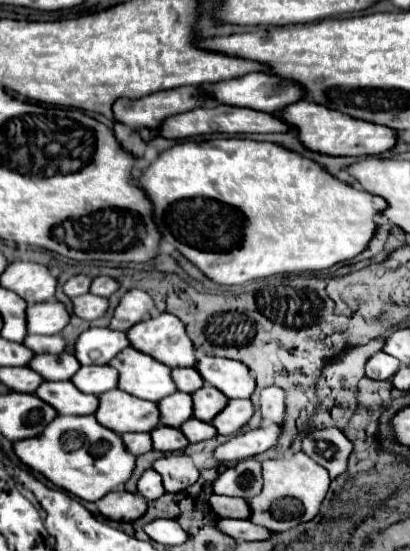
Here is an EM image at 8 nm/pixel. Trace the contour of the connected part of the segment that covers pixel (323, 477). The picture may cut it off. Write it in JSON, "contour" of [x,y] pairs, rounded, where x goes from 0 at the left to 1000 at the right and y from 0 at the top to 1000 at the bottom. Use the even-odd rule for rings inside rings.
{"contour":[[[722,820],[688,835],[644,835],[639,838],[639,893],[605,907],[610,918],[610,947],[624,947],[629,955],[644,955],[663,966],[707,962],[712,955],[727,955],[732,947],[751,947],[776,933],[776,918],[785,915],[795,889],[805,882],[800,857],[761,838],[741,820]],[[722,904],[727,911],[702,918],[702,907]],[[673,929],[673,936],[668,936]]]}

